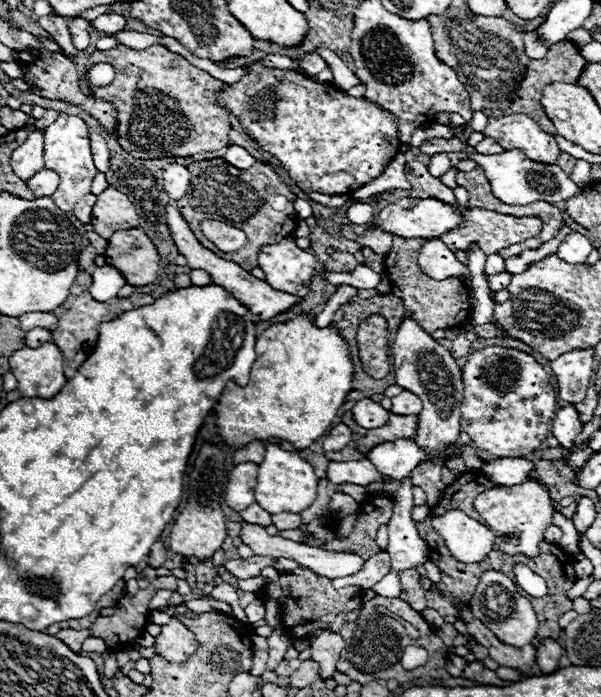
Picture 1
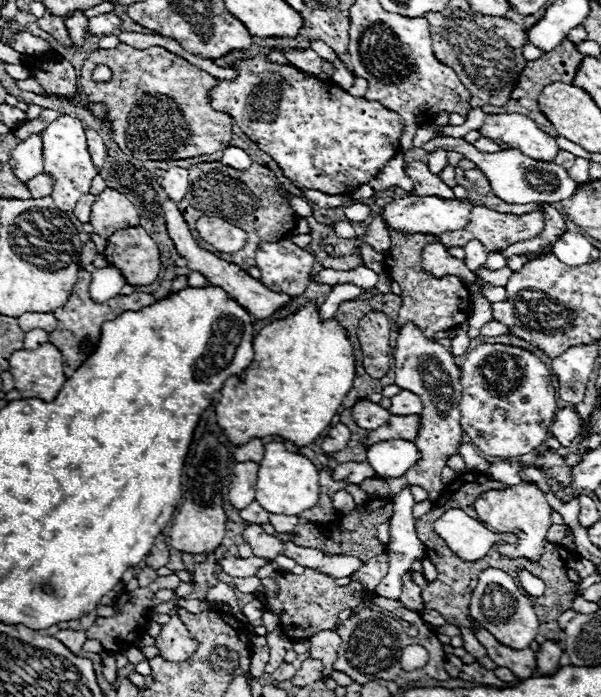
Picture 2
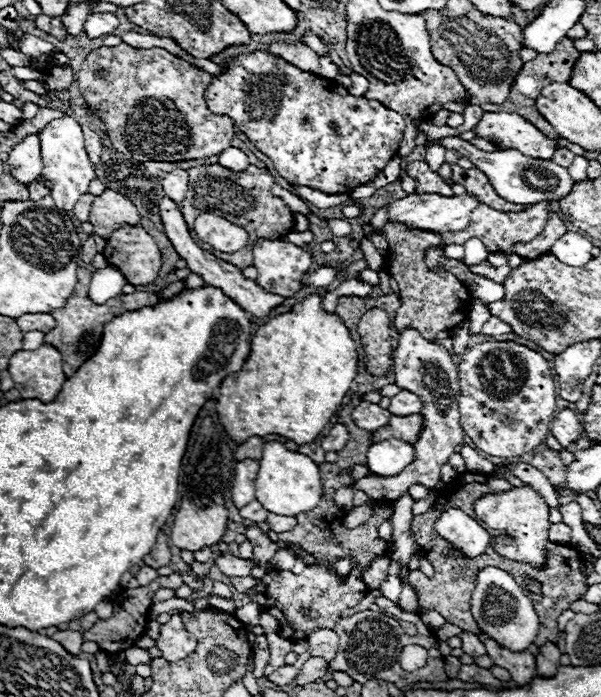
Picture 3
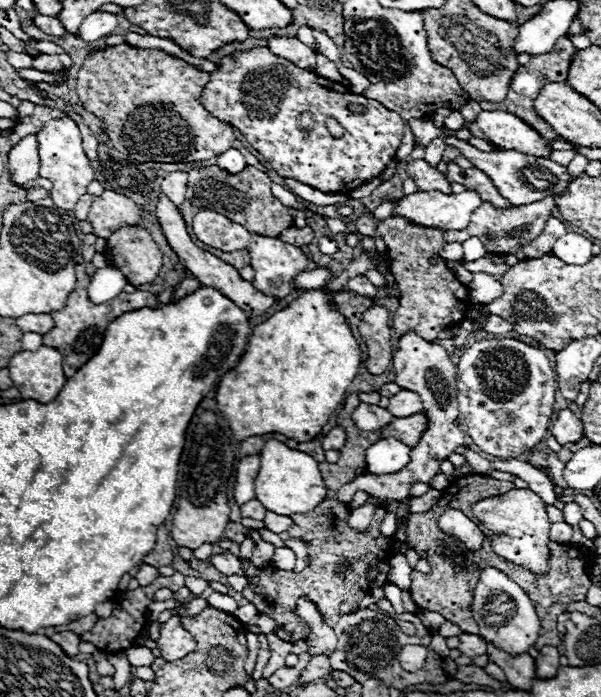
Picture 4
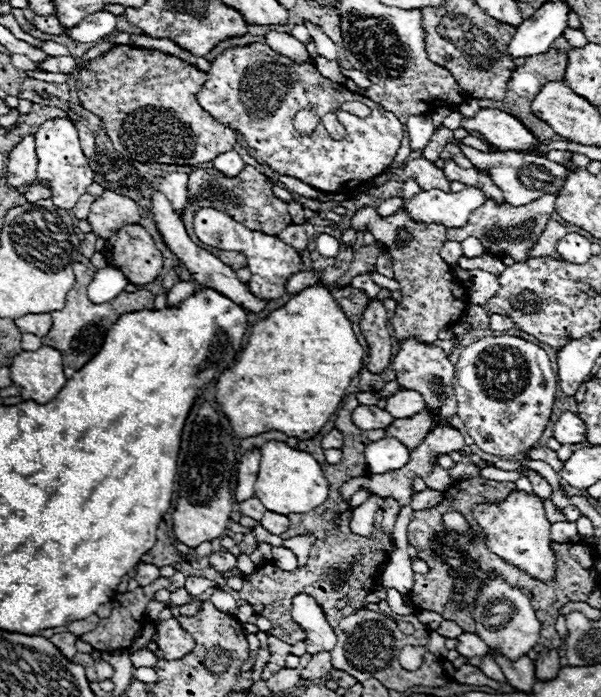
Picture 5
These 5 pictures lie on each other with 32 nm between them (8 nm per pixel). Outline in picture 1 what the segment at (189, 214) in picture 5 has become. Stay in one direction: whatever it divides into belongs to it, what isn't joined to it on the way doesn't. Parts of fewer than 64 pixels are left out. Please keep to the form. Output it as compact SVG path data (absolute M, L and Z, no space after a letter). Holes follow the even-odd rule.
M212 158L202 162L192 162L188 166L190 170L190 186L186 194L176 202L176 208L186 218L192 230L196 230L198 242L206 242L204 234L200 232L200 224L204 220L220 220L218 214L222 214L222 220L226 224L232 224L246 232L248 242L238 252L222 252L216 250L220 258L238 262L244 270L258 268L258 254L260 248L266 244L276 244L282 238L290 236L296 228L296 210L294 200L298 198L292 188L280 178L278 170L270 166L268 162L256 162L248 170L238 170L230 166L224 158Z

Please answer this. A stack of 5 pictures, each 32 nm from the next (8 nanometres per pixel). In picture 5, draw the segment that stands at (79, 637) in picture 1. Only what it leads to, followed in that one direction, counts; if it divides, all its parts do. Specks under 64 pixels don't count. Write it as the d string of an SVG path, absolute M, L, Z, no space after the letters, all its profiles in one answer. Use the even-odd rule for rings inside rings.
M62 632L62 634L54 634L50 640L60 648L60 652L66 656L66 658L74 658L76 656L76 638L72 632Z

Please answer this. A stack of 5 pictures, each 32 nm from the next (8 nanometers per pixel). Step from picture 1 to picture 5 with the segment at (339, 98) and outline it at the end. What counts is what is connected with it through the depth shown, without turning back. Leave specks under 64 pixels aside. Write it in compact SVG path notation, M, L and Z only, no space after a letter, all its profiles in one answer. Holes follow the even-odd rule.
M252 44L248 48L232 48L232 50L226 50L224 54L220 54L212 62L212 70L208 72L208 80L202 86L202 90L198 92L198 102L214 118L218 118L218 122L238 130L246 138L248 146L254 148L256 156L262 158L266 164L270 164L270 168L276 174L294 176L320 192L336 192L336 194L338 192L350 194L354 188L358 188L364 182L368 182L370 178L382 174L390 166L390 162L394 160L394 156L400 148L400 140L404 136L404 124L398 120L398 116L384 110L374 100L368 102L368 108L370 108L368 118L358 118L350 112L340 110L340 106L344 102L356 102L356 100L366 104L366 98L362 94L354 94L344 84L324 78L316 70L316 66L312 66L312 64L300 66L294 60L276 54L266 44ZM300 110L312 110L318 118L322 118L328 112L338 112L338 122L346 128L344 140L334 140L328 134L328 130L322 126L322 122L318 124L318 128L312 134L300 134L294 128L294 116Z

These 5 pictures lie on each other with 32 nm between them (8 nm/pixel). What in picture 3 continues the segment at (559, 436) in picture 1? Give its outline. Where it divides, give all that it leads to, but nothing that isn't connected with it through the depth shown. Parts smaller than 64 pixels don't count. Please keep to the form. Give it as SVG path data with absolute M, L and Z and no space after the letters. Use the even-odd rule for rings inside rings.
M564 408L556 414L556 418L550 426L550 432L566 448L566 444L578 440L584 434L584 426L582 426L582 422L574 410Z

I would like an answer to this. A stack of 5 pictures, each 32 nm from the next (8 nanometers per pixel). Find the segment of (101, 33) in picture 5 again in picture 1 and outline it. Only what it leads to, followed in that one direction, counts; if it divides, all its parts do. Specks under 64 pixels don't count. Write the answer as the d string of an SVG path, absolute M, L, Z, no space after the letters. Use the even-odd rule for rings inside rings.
M102 14L92 22L92 26L100 32L116 34L116 32L122 32L126 28L126 18L120 14Z

